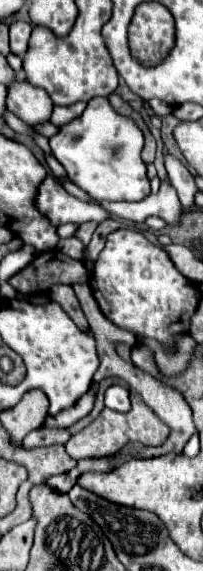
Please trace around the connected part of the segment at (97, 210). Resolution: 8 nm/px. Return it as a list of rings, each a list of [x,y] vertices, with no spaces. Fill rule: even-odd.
[[[47,174],[47,178],[39,184],[39,190],[35,196],[35,208],[45,218],[49,218],[53,226],[61,226],[67,222],[79,224],[87,220],[101,222],[109,218],[107,210],[103,210],[101,206],[87,204],[71,196],[53,174]]]

